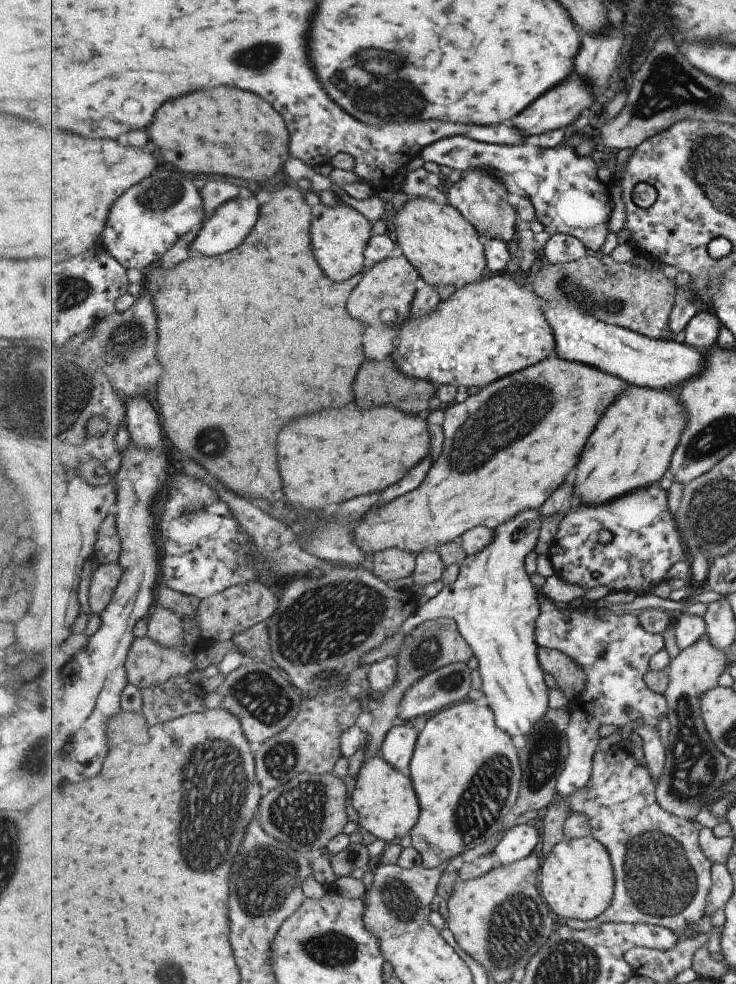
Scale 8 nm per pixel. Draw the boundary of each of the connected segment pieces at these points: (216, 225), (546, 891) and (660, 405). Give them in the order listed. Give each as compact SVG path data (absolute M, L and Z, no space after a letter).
M253 195L226 202L204 221L192 244L193 250L219 256L237 248L255 228L260 210L261 204Z
M593 836L566 838L543 861L540 890L552 912L566 919L592 921L609 910L616 893L616 872L608 847Z
M681 384L657 390L649 386L626 386L617 398L621 402L605 414L605 422L597 426L597 434L593 434L589 450L584 450L575 468L575 496L581 504L601 506L613 498L667 479L673 454L687 426L685 408L681 404L683 387Z

